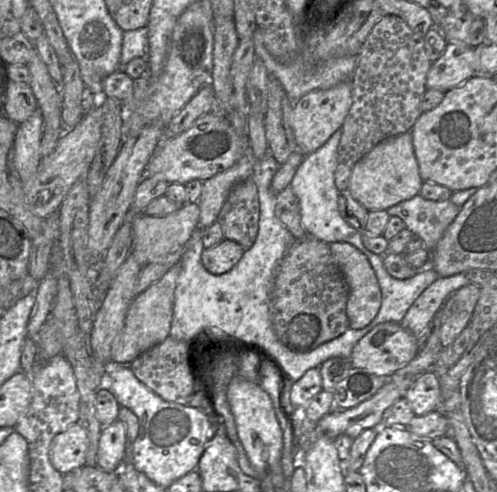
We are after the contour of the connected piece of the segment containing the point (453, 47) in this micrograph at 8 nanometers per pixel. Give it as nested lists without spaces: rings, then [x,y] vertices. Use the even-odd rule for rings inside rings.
[[[447,42],[442,55],[431,64],[425,86],[447,92],[476,74],[477,49],[463,42]]]

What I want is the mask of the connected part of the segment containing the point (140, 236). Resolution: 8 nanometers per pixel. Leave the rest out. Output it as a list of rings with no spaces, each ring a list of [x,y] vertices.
[[[196,202],[185,203],[177,211],[166,216],[137,215],[132,222],[132,255],[140,265],[144,266],[158,257],[182,248],[198,226],[199,215],[200,210]]]

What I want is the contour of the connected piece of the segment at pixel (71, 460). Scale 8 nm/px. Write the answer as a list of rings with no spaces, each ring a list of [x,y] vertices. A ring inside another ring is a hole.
[[[79,423],[69,426],[57,434],[49,448],[49,459],[61,474],[67,474],[86,465],[89,438]]]

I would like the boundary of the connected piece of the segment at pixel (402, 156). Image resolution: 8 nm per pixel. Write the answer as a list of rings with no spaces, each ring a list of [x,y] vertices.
[[[410,130],[384,139],[363,156],[352,169],[348,190],[368,211],[387,210],[418,195],[423,183]]]

